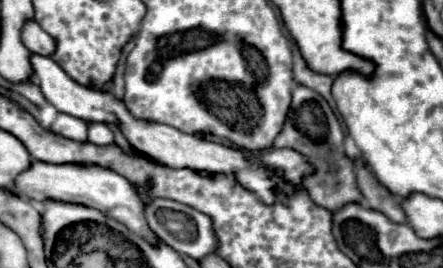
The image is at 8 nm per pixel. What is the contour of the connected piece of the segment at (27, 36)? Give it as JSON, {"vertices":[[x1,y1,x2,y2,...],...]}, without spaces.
{"vertices":[[26,20,22,26,22,42,30,52,38,52,42,56,50,56,54,52,54,40,38,26,36,20]]}

